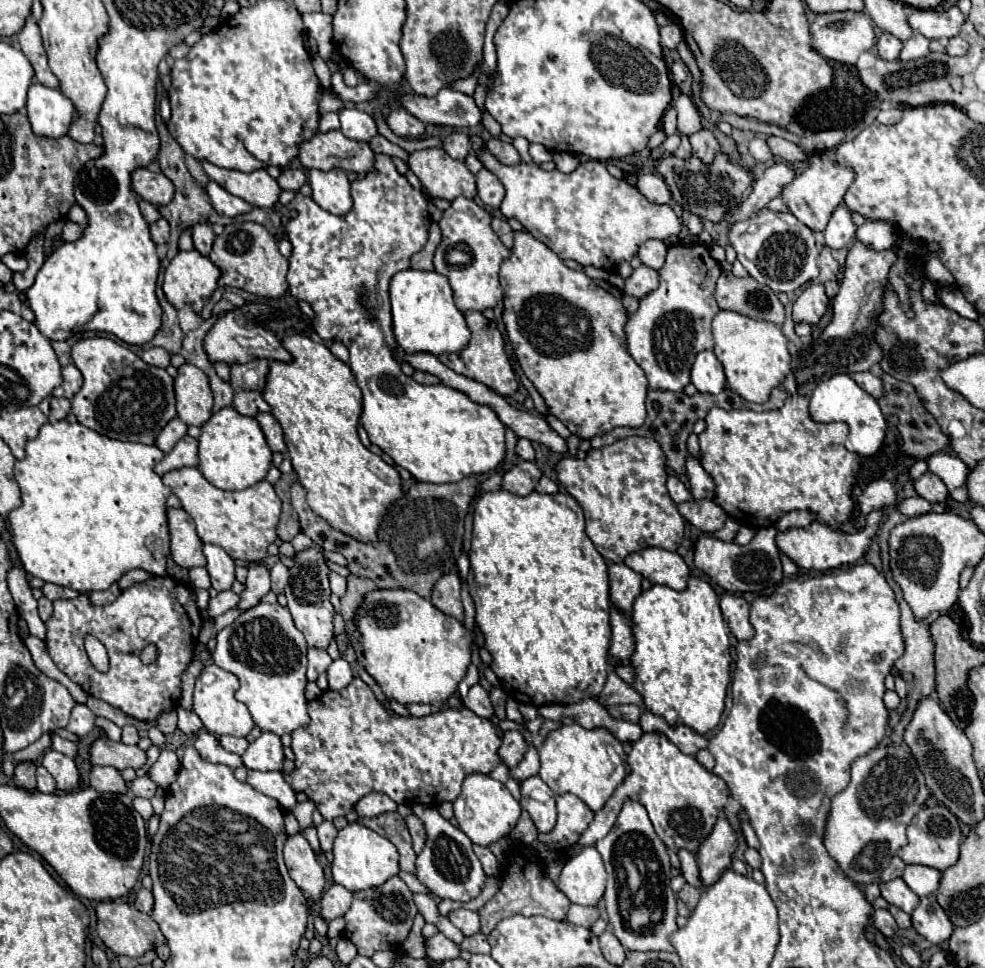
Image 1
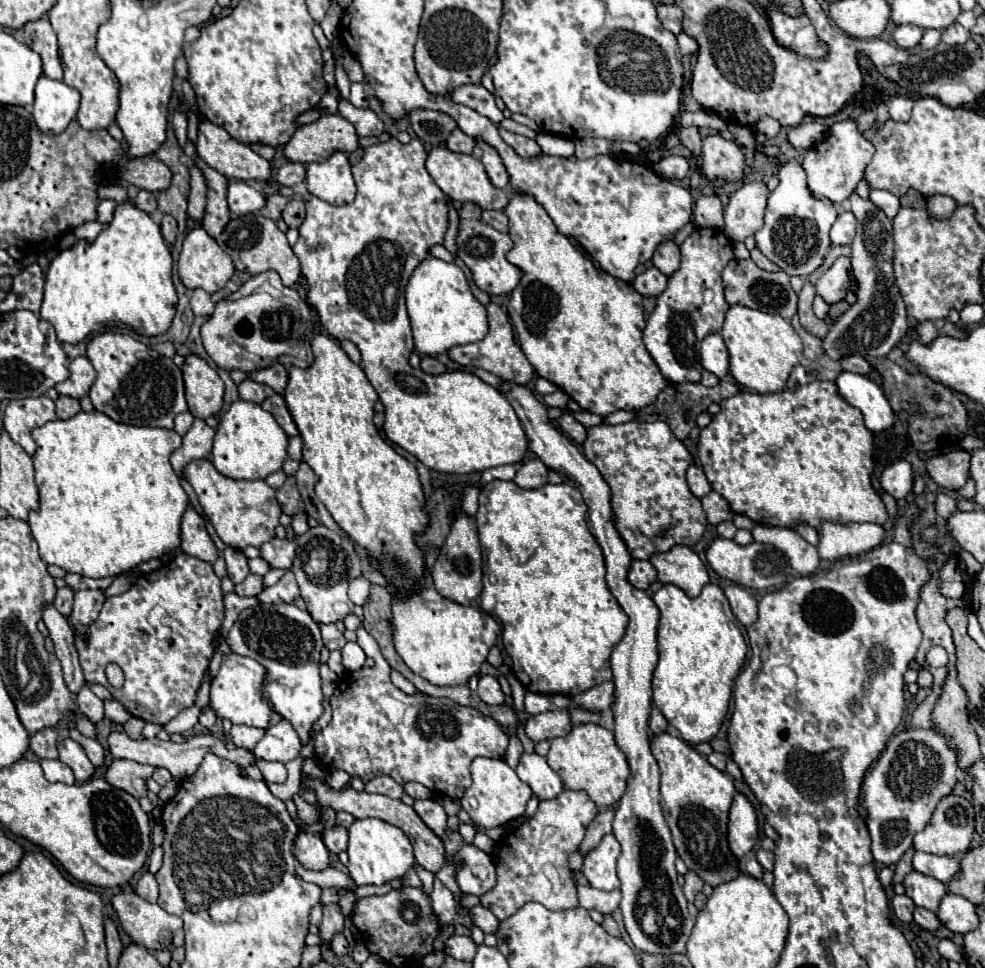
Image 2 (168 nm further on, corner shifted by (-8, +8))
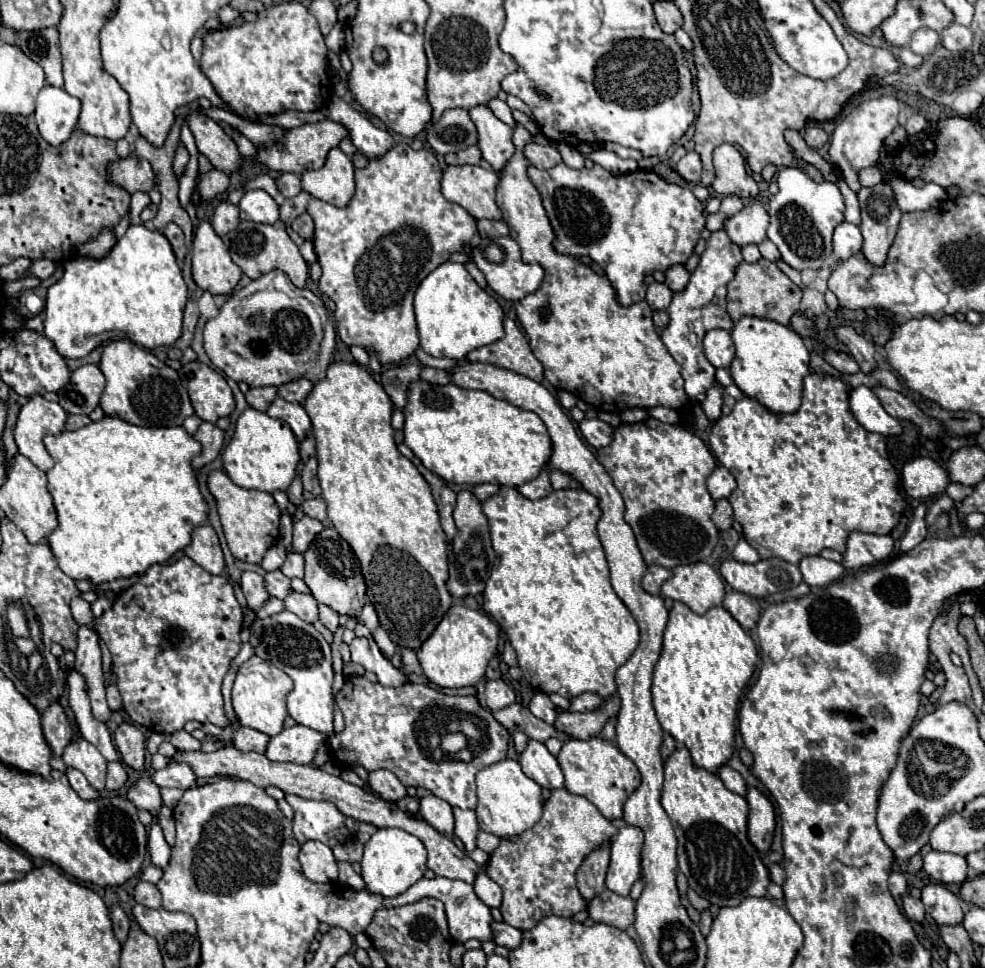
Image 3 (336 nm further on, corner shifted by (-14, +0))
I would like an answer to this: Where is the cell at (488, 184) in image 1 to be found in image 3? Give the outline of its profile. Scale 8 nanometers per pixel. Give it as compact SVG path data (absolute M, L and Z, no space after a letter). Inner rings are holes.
M485 105L473 107L469 111L477 133L479 133L479 149L483 153L483 159L493 167L495 173L501 175L503 167L515 153L515 145L511 143L511 133L513 129L499 121Z

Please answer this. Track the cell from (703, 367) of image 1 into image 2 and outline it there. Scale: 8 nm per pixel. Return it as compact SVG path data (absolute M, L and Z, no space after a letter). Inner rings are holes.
M711 333L703 339L701 345L701 363L703 369L715 373L719 379L723 379L729 371L729 351L723 343L723 337L719 333Z

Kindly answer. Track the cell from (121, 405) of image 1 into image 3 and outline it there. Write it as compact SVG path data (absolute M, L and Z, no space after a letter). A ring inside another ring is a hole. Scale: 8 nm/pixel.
M129 339L107 343L103 347L99 369L107 379L101 395L101 409L105 415L119 417L139 427L179 427L189 415L193 415L187 389L177 371Z

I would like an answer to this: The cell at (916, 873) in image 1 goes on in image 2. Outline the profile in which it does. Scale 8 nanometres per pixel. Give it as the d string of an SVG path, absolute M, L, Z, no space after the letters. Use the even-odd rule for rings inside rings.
M917 851L913 855L913 869L947 883L957 873L959 861L957 857L951 855L933 855L933 853Z

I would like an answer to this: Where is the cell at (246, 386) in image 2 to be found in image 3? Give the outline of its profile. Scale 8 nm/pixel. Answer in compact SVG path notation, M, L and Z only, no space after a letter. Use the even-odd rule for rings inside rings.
M251 387L247 393L245 393L245 399L249 403L249 407L257 409L257 411L265 411L273 399L277 397L277 389L275 387Z

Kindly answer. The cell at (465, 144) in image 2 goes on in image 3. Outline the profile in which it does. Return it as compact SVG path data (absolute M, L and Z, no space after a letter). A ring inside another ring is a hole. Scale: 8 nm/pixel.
M471 145L463 151L447 153L445 161L447 161L447 165L477 165L481 161L481 151L477 145Z

